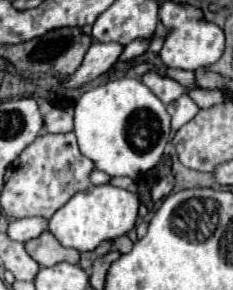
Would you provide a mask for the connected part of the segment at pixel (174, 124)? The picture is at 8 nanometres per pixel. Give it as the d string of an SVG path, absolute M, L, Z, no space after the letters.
M183 93L177 101L167 105L167 111L171 115L171 129L177 131L181 125L185 125L189 119L193 119L197 115L199 107L195 105L195 101L187 93Z

